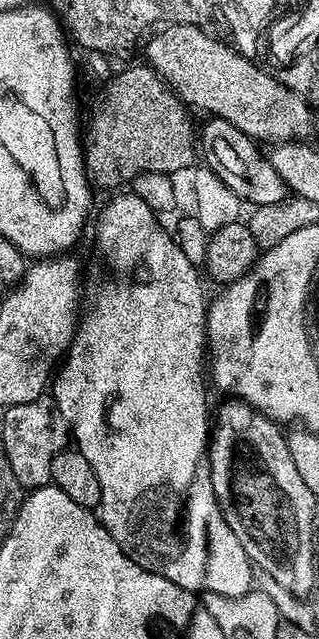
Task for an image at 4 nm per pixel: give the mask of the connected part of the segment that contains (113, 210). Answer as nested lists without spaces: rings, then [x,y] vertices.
[[[127,192],[127,194],[119,194],[103,211],[99,214],[99,250],[107,257],[107,262],[115,270],[135,270],[140,266],[144,270],[143,279],[140,282],[103,282],[95,290],[95,295],[91,298],[92,310],[82,315],[79,319],[78,326],[75,327],[75,340],[71,343],[71,347],[67,349],[65,357],[62,359],[61,365],[58,367],[57,373],[53,378],[53,397],[55,406],[66,420],[69,427],[70,437],[73,439],[74,445],[77,447],[80,454],[85,456],[85,460],[89,460],[89,464],[93,468],[93,472],[97,472],[97,484],[101,484],[101,500],[97,507],[97,517],[102,522],[103,527],[109,532],[109,536],[113,536],[113,540],[117,540],[117,544],[124,552],[130,556],[137,564],[141,564],[141,568],[145,568],[154,574],[165,576],[169,580],[173,580],[173,584],[177,584],[181,588],[192,592],[202,592],[203,594],[220,594],[221,596],[229,596],[230,598],[237,598],[245,596],[253,588],[251,582],[251,570],[253,571],[253,563],[250,556],[245,552],[245,548],[241,544],[241,540],[237,540],[237,536],[233,536],[233,528],[229,528],[229,524],[223,519],[223,513],[219,507],[217,496],[213,492],[213,480],[211,479],[211,459],[209,457],[209,410],[207,414],[207,386],[205,381],[205,347],[207,346],[207,307],[209,305],[208,295],[203,295],[203,282],[200,271],[191,263],[189,256],[185,256],[185,252],[181,252],[178,241],[166,230],[165,227],[159,223],[160,215],[145,204],[141,196],[134,192]]]

